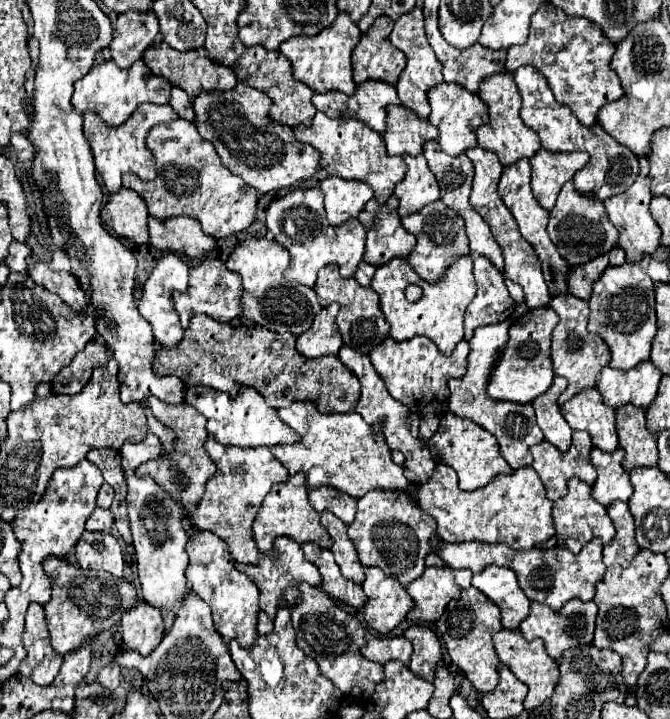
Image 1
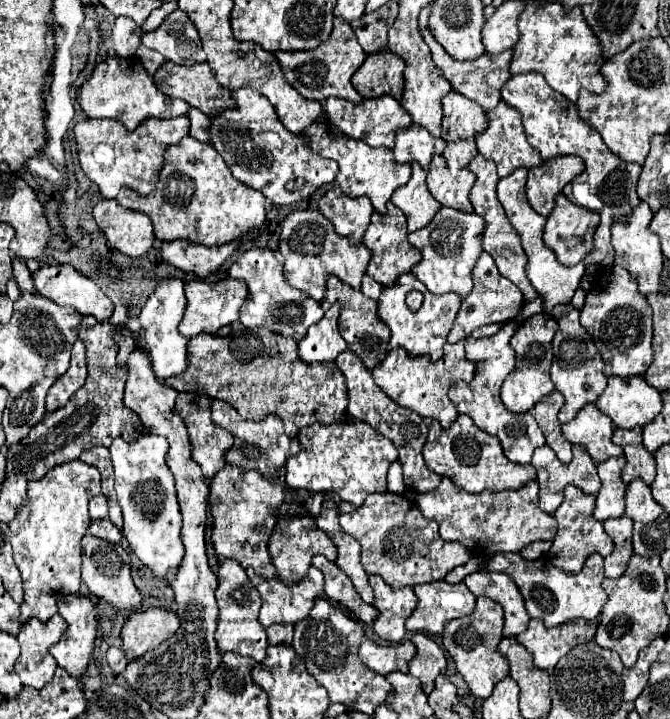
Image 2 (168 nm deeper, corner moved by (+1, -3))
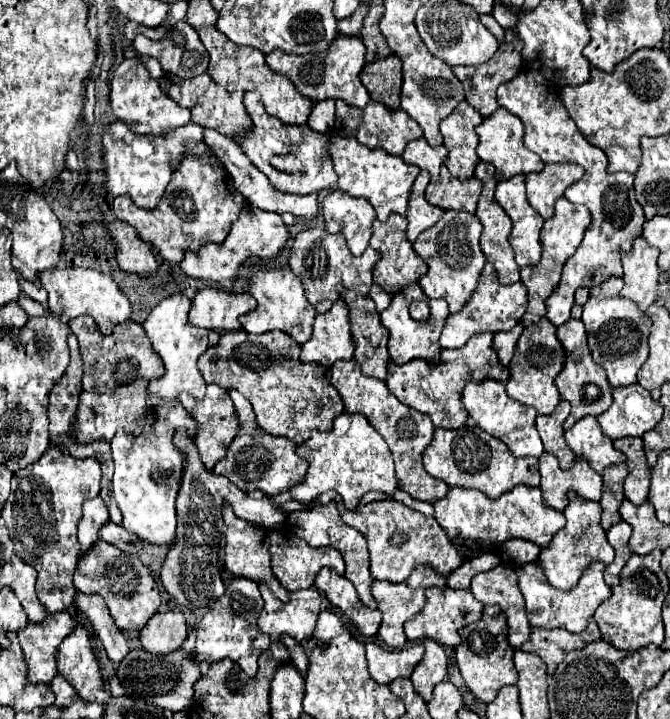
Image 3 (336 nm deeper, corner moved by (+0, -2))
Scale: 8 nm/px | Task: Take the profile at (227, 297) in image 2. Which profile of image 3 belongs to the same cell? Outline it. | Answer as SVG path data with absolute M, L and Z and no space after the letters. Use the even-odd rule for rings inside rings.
M214 287L200 289L192 299L192 309L188 315L188 323L204 329L224 329L236 331L240 329L238 317L252 311L256 301L250 293L234 293L222 291Z

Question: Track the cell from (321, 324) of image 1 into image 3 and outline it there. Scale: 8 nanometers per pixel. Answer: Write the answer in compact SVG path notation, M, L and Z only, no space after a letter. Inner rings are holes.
M338 299L328 313L314 321L312 339L302 345L302 361L314 361L332 367L338 359L352 359L354 341L348 325L348 305Z

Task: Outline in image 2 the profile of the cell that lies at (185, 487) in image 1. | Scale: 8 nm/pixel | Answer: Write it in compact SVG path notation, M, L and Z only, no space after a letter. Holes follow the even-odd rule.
M181 392L177 402L175 402L175 414L179 414L185 420L185 426L189 430L189 438L191 438L191 446L193 446L193 460L201 466L205 478L211 480L213 474L225 466L225 452L231 448L231 442L233 442L231 432L213 424L213 420L211 420L211 398L201 396L201 394Z

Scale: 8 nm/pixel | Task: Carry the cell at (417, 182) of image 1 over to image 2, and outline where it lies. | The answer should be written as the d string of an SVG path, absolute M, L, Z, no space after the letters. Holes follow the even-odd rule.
M415 162L411 166L413 166L411 180L405 186L401 186L401 188L397 188L393 192L391 202L397 208L401 208L403 214L407 216L409 232L415 232L415 230L421 230L423 226L427 226L441 206L429 194L427 186L425 186L427 172L419 164L415 164Z

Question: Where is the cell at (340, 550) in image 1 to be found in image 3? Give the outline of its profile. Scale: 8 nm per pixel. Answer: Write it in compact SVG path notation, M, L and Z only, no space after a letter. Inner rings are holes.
M330 501L326 505L314 505L310 509L302 509L302 511L294 511L288 515L288 523L292 527L292 531L304 539L310 547L322 547L322 545L332 545L336 547L346 563L346 573L344 577L350 579L358 591L358 597L362 599L362 603L370 609L376 609L376 601L370 593L370 585L372 585L372 575L370 575L370 563L368 563L368 549L366 549L366 539L352 527L344 525L340 519L340 513L336 509L336 503Z

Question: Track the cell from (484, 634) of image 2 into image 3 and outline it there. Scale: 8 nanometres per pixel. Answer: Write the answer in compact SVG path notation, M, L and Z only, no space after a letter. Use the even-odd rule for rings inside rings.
M484 605L482 619L460 629L460 645L456 645L456 663L460 673L470 687L470 691L484 703L490 703L502 685L512 685L518 681L514 667L514 649L508 643L508 625L500 605Z

